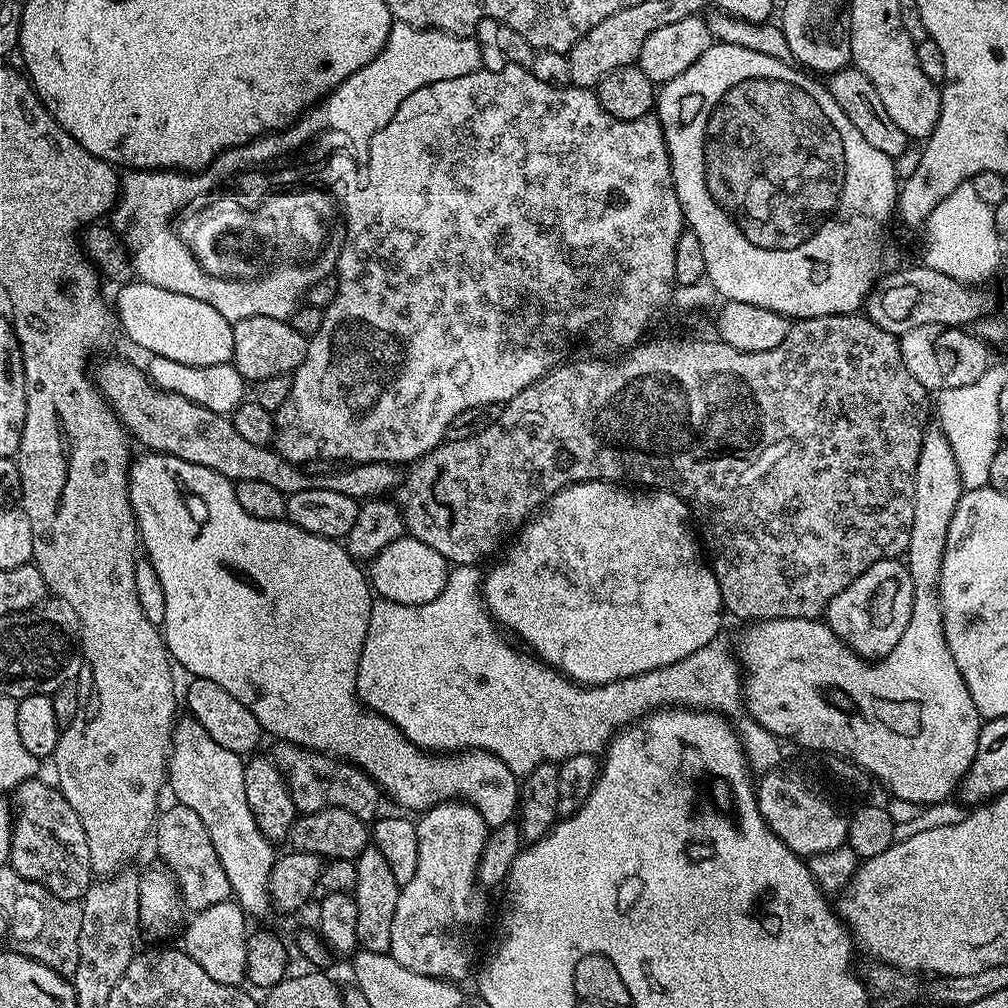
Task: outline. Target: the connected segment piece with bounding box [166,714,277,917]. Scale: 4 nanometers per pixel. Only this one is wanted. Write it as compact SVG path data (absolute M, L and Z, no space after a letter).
M184 714L172 730L172 747L168 754L166 784L176 797L175 803L186 806L202 818L214 850L218 850L218 862L230 878L232 896L249 917L264 916L272 908L268 896L268 879L277 853L272 852L273 841L267 840L250 814L250 802L246 802L244 781L245 761L238 754L218 746L206 730L191 715Z

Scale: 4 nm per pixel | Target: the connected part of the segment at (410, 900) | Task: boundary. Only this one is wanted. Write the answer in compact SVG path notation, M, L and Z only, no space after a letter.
M449 800L423 813L416 820L416 829L418 862L414 878L402 885L398 894L387 954L414 974L460 982L476 960L476 939L488 916L476 871L490 825L473 804Z

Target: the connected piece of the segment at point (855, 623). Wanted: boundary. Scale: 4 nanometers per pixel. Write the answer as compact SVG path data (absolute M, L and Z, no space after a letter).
M899 559L883 560L870 566L870 570L866 570L858 578L854 578L854 582L846 586L846 590L842 590L831 600L826 609L826 622L830 630L838 634L843 644L850 646L853 652L857 652L865 660L875 662L888 656L890 650L898 646L898 638L906 634L906 626L912 617L915 597L916 588L912 585L912 574L907 567Z

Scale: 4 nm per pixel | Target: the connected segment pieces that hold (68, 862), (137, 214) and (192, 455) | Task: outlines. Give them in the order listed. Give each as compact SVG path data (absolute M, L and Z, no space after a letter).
M40 779L24 780L13 789L9 865L20 877L42 885L58 899L76 902L83 899L94 880L86 834L78 814L60 790Z
M227 151L215 156L206 168L198 172L138 168L125 171L120 176L120 194L110 213L110 224L128 247L137 281L196 297L196 280L188 276L188 272L200 272L205 265L179 239L174 221L185 210L191 209L195 200L203 201L208 196L207 192L215 193L219 184L233 179L234 174L228 169L228 163Z
M104 360L97 368L95 365L94 376L108 407L119 416L120 423L129 433L145 444L145 449L206 466L230 481L267 482L269 486L282 490L285 498L302 494L302 490L334 490L358 502L387 497L388 491L392 487L393 491L401 483L401 469L386 462L352 464L341 467L344 468L341 472L315 476L308 472L312 470L287 460L271 447L254 446L254 442L246 442L246 438L234 430L231 419L225 413L195 404L182 394L166 392L153 386L147 379L136 380L132 384L132 364L128 360Z

